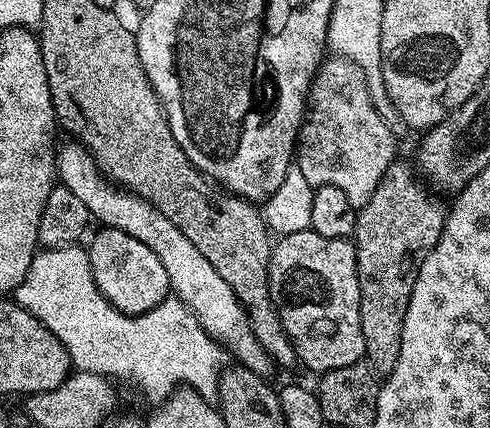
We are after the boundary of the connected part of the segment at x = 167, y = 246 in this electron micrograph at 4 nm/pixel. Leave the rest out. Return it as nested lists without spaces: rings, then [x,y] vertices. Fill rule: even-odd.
[[[61,144],[56,155],[59,184],[74,191],[74,195],[86,203],[89,218],[93,222],[101,221],[99,224],[103,228],[128,233],[138,239],[138,243],[150,247],[150,251],[154,251],[154,255],[158,255],[158,260],[166,267],[171,292],[195,315],[200,326],[220,344],[225,354],[232,356],[233,353],[236,356],[233,358],[239,364],[245,365],[262,378],[271,378],[274,370],[272,356],[262,347],[258,335],[254,335],[248,313],[230,289],[230,283],[226,283],[226,279],[222,279],[222,275],[210,267],[206,255],[202,255],[202,251],[198,251],[198,247],[194,247],[194,243],[190,243],[190,239],[186,239],[186,235],[182,235],[182,231],[178,231],[178,227],[170,223],[166,215],[162,215],[162,211],[152,208],[150,203],[134,193],[121,191],[109,181],[83,144],[68,144],[72,145]]]

